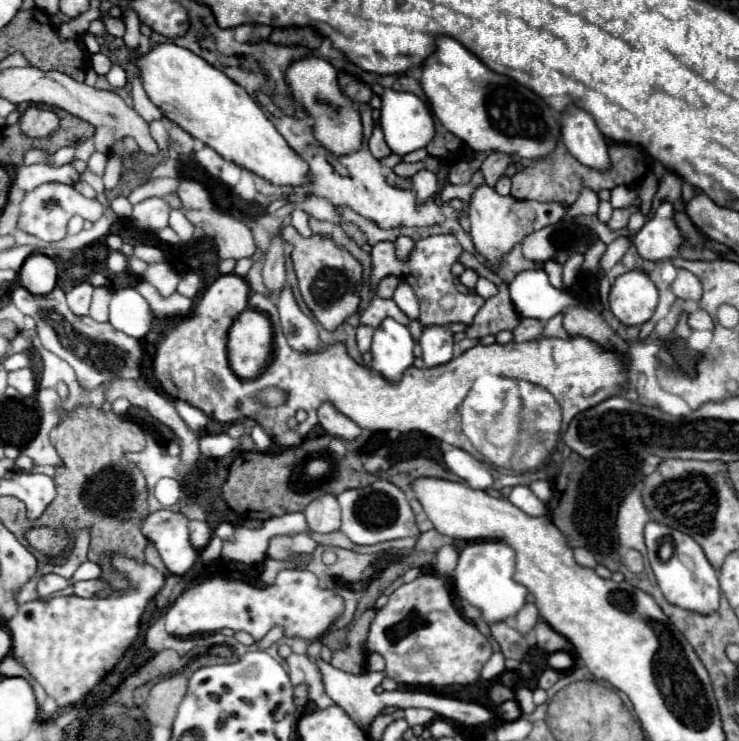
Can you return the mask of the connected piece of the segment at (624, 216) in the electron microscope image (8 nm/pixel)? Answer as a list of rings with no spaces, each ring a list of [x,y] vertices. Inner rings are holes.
[[[632,205],[632,207],[626,207],[626,209],[614,209],[612,219],[608,221],[610,229],[614,229],[614,231],[624,229],[624,227],[628,225],[628,217],[630,217],[634,211],[636,211],[636,207],[634,207],[634,205]]]

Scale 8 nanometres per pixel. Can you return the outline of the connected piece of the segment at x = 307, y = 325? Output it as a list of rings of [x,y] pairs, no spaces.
[[[286,285],[278,297],[276,297],[278,313],[280,313],[280,323],[282,331],[290,343],[292,349],[296,351],[318,351],[322,345],[316,325],[306,317],[300,307],[296,305],[296,299],[292,295],[292,289]]]

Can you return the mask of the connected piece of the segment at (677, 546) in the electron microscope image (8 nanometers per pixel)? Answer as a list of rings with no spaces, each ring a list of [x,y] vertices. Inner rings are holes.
[[[650,521],[646,525],[644,535],[646,535],[648,559],[650,559],[650,565],[652,565],[652,571],[656,575],[658,587],[660,587],[662,595],[666,597],[666,601],[674,603],[676,607],[694,611],[698,615],[712,615],[714,611],[718,611],[718,605],[720,605],[718,575],[716,575],[716,569],[708,563],[702,547],[690,535],[680,533],[680,531],[672,529],[672,527],[660,525],[656,521]],[[666,539],[670,539],[670,543],[674,547],[674,553],[672,553],[672,557],[668,561],[662,561],[658,557],[658,549]]]

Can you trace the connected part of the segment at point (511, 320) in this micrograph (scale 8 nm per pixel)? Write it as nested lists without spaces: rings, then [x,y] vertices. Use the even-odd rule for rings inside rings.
[[[502,283],[500,293],[496,297],[486,299],[484,307],[474,317],[474,323],[468,327],[466,335],[472,339],[480,339],[486,335],[496,335],[504,329],[512,331],[514,327],[518,327],[518,323],[520,323],[520,315],[514,311],[508,285]]]

